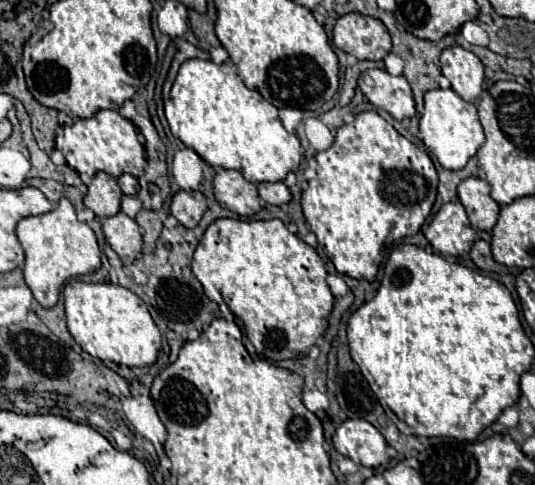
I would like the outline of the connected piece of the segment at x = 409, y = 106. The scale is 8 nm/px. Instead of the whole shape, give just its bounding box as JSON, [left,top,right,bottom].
[359,69,415,121]

